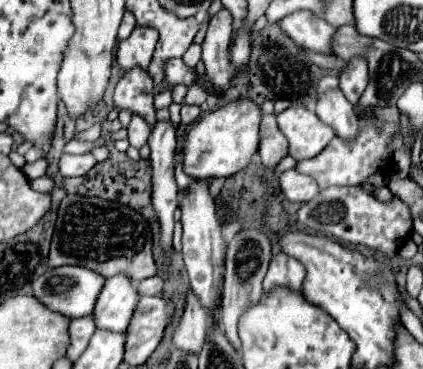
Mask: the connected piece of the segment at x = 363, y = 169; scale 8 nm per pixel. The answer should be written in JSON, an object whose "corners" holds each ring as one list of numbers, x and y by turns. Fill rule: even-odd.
{"corners":[[367,108,367,120,361,120,361,136,357,138,357,144,341,144,341,140,333,138,329,142,329,146,315,158,299,160,295,170,311,176,319,184,319,190,325,190,331,186,357,186,359,182,363,182,367,176,371,176,375,172,389,172,391,160,389,160,387,144,389,144,393,132,395,132,393,124,375,120],[377,126,381,126,383,130,379,132]]}

